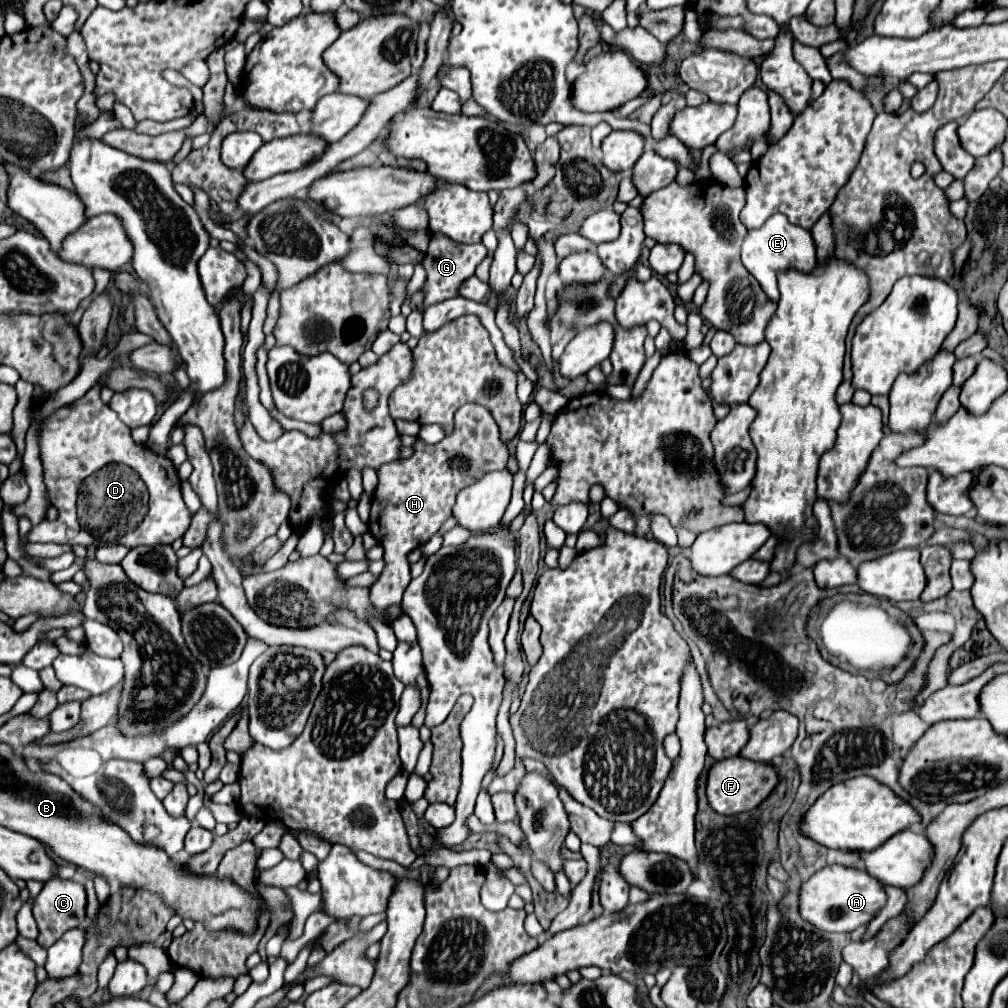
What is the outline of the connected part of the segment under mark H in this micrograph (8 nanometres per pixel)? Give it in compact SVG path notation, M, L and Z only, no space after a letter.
M464 404L454 418L454 430L438 444L426 444L420 438L412 444L414 454L408 460L388 462L378 468L378 486L372 496L368 530L384 548L384 572L370 586L370 602L388 618L388 608L400 606L400 598L410 582L408 552L426 544L450 518L456 494L478 482L484 474L506 470L508 446L500 438L500 428L492 412L480 404Z

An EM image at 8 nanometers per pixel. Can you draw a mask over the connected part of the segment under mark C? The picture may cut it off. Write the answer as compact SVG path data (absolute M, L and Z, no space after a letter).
M54 878L48 880L44 884L44 888L40 890L40 894L34 898L32 902L32 912L34 918L38 922L38 938L36 942L44 948L52 946L52 942L58 942L58 938L62 938L64 932L80 926L86 928L88 918L86 918L86 890L82 884L72 882L72 880L62 880L62 878Z

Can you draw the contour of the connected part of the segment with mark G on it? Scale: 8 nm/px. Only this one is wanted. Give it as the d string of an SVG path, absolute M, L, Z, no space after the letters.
M432 234L430 238L430 246L428 252L422 260L422 266L426 270L426 282L422 286L424 292L424 308L436 304L436 302L444 302L446 298L456 298L458 296L458 288L460 284L474 276L476 266L486 258L486 246L484 244L456 244L450 238L444 238L444 234Z

